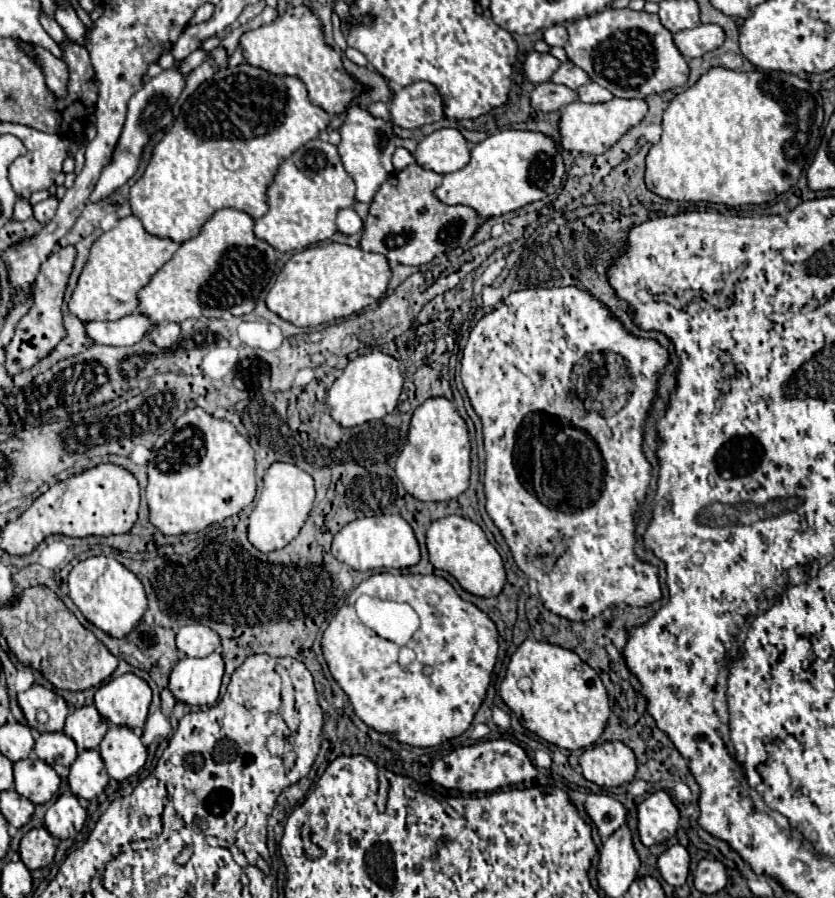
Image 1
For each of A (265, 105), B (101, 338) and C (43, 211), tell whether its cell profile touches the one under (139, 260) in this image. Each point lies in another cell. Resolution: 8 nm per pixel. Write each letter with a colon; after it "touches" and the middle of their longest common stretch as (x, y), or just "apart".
A: touches (152, 234)
B: touches (110, 320)
C: apart

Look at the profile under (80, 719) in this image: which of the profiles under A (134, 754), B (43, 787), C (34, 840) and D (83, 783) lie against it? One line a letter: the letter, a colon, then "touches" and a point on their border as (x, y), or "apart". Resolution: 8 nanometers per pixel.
A: touches (103, 737)
B: apart
C: apart
D: touches (88, 749)

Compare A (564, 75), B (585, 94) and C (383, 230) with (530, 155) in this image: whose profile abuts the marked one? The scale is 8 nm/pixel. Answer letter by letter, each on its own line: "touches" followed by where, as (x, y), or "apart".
A: apart
B: apart
C: touches (454, 205)

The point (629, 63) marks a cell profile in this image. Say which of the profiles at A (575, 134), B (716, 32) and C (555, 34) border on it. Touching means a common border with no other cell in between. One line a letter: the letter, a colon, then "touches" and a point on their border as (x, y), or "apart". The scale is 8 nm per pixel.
A: touches (628, 98)
B: touches (677, 48)
C: touches (567, 36)

